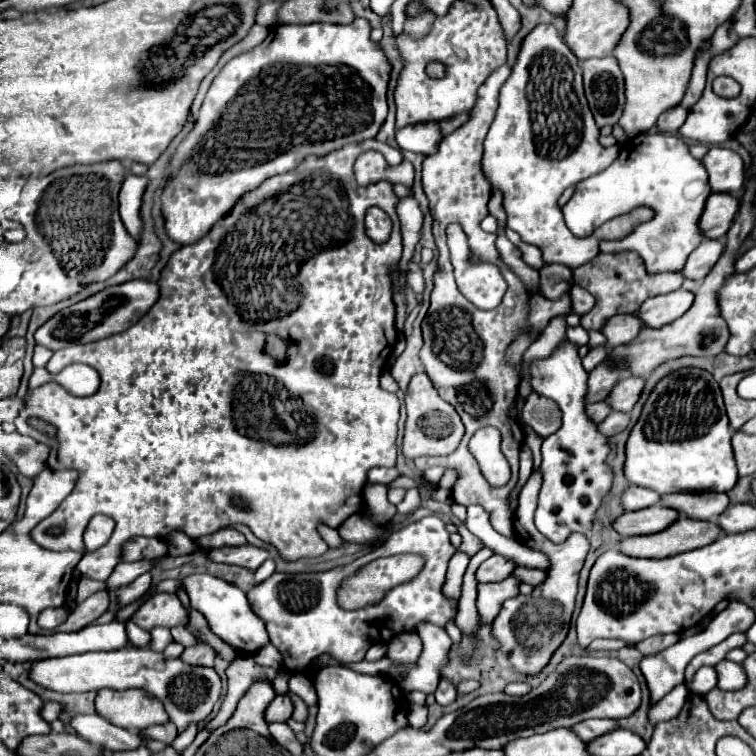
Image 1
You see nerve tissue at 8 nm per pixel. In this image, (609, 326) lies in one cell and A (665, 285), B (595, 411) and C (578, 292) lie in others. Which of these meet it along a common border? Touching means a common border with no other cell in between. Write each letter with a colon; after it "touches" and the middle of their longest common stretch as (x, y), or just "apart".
A: touches (613, 316)
B: apart
C: apart

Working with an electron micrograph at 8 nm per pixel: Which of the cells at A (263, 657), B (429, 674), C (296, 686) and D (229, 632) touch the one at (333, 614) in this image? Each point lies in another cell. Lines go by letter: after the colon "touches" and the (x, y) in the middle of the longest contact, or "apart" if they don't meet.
A: touches (279, 651)
B: touches (431, 625)
C: touches (298, 672)
D: touches (258, 616)

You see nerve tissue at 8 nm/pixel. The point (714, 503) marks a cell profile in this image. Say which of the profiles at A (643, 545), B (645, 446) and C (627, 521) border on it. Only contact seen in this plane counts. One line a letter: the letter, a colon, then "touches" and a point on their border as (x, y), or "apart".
A: touches (695, 518)
B: touches (694, 491)
C: touches (670, 508)

